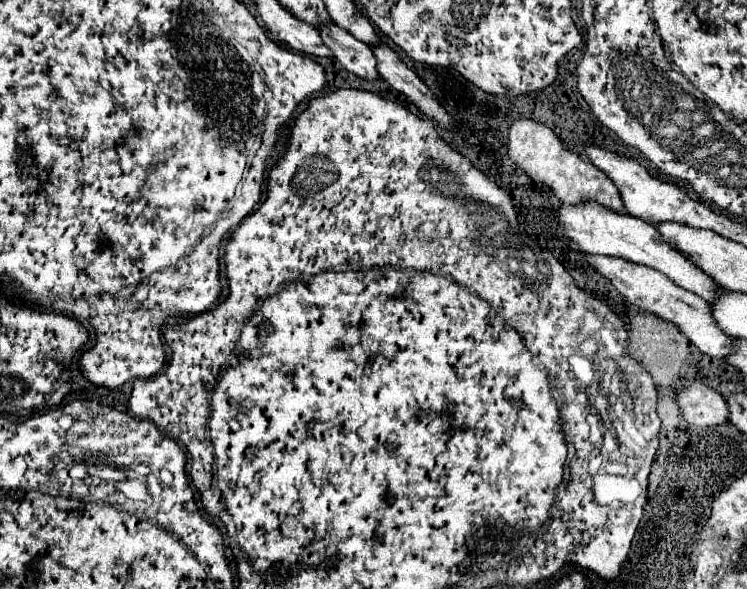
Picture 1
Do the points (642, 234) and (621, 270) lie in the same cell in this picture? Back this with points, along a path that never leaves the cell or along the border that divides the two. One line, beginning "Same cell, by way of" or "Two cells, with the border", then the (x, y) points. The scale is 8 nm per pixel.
Two cells, with the border (580, 252), (622, 257), (622, 260), (633, 261), (634, 264), (647, 265), (647, 267), (664, 273), (679, 287), (691, 293), (696, 293), (699, 296)

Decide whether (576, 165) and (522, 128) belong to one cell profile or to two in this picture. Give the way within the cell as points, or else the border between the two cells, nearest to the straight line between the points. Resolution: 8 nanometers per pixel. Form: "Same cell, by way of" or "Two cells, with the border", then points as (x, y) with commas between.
Same cell, by way of (540, 160)

